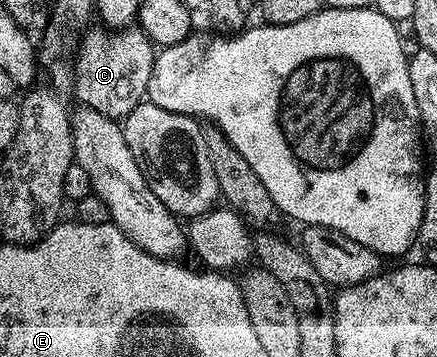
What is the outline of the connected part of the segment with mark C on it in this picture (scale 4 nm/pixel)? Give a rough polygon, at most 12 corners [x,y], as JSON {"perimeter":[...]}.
{"perimeter":[[132,25],[88,30],[73,55],[82,106],[122,121],[157,51]]}

